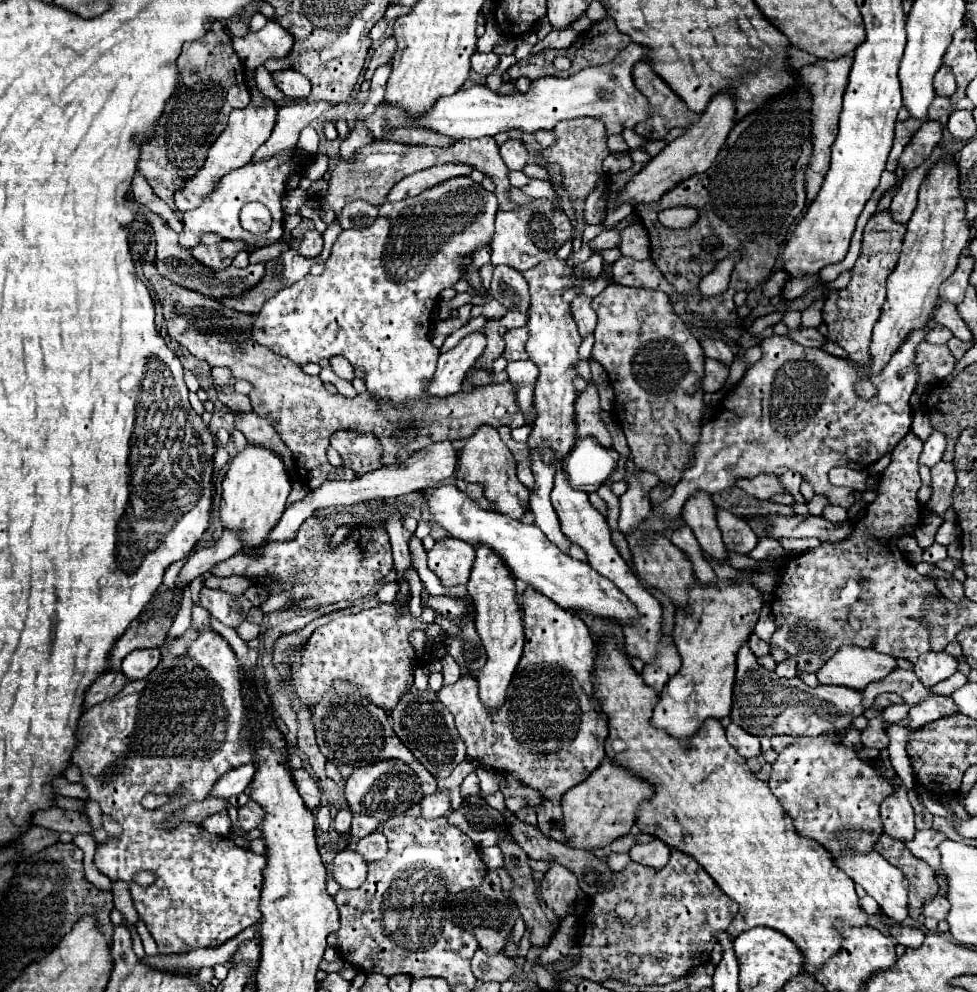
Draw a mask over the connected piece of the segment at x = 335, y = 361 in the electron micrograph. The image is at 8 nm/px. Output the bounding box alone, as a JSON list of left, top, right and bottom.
[330,357,354,381]

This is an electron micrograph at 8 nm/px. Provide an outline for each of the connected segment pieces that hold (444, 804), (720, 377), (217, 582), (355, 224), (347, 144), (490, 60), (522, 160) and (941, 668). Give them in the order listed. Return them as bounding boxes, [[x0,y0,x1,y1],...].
[[422,789,450,819],[702,359,728,393],[204,577,252,595],[338,199,378,229],[340,129,370,157],[472,51,500,75],[500,139,528,171],[914,651,958,687]]

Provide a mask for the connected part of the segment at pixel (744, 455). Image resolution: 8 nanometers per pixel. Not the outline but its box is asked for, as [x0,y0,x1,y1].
[646,319,934,535]

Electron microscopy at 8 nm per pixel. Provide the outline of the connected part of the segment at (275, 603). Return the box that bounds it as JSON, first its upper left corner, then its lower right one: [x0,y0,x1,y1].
[259,591,290,614]

